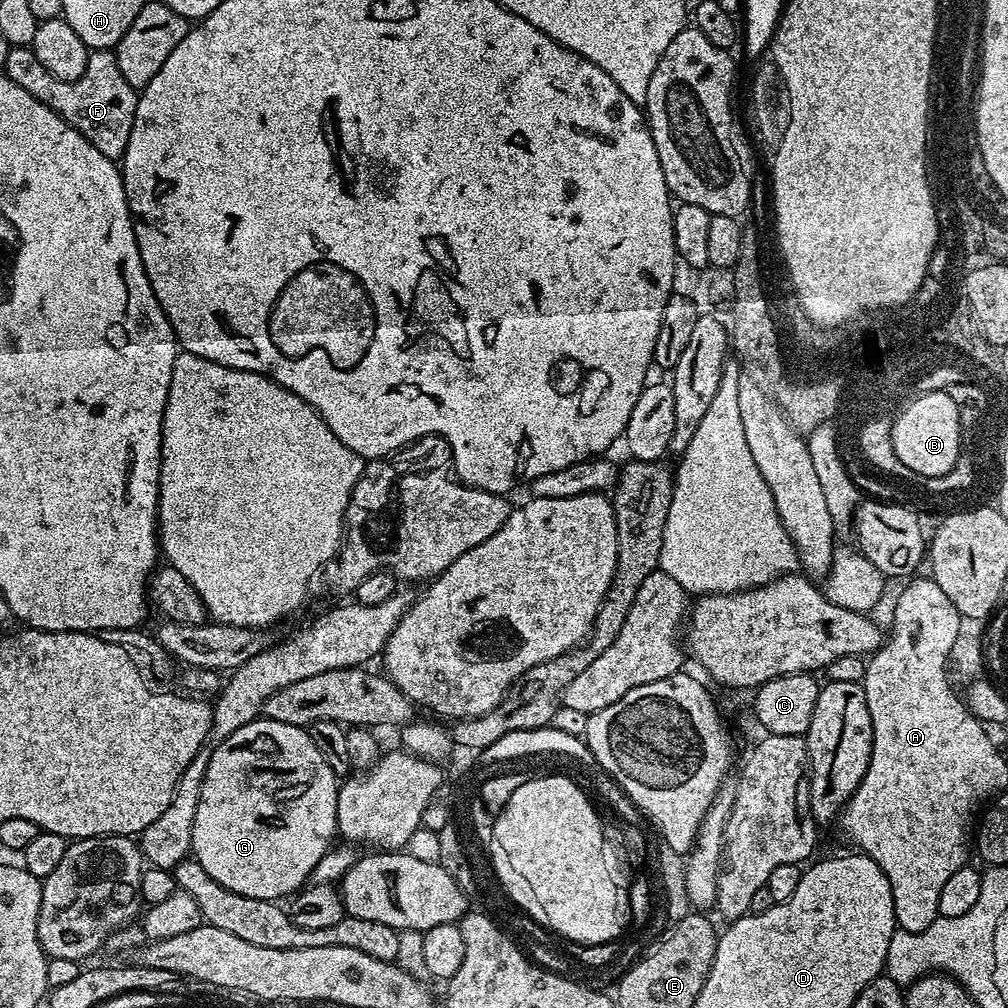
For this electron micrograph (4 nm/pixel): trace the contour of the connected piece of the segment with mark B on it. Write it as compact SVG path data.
M925 396L917 400L912 408L900 408L896 421L890 424L894 444L894 454L901 469L909 468L916 478L946 474L958 462L961 442L956 437L957 408L947 396Z

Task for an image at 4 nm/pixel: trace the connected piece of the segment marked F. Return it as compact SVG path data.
M9 47L2 72L10 78L10 82L18 82L18 86L22 86L26 94L34 94L38 102L50 106L54 114L70 122L70 126L74 126L74 130L78 130L82 138L86 138L98 150L102 150L106 158L119 161L123 157L130 142L130 130L134 126L138 92L130 86L130 82L126 82L126 78L122 78L122 70L118 70L115 51L89 51L82 78L63 80L54 78L54 74L50 74L50 70L46 70L46 66L38 62L31 47Z

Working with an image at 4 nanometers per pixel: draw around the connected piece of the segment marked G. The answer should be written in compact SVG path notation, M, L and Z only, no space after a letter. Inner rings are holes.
M261 718L242 726L242 730L234 730L226 742L215 745L210 754L210 766L206 766L206 778L202 778L202 794L198 802L198 810L194 814L194 834L192 835L191 855L226 890L234 894L246 894L246 898L262 898L273 902L283 901L300 891L308 883L308 876L318 865L319 859L327 854L333 847L332 836L337 835L336 831L336 790L338 777L327 765L326 758L322 751L312 740L308 730L298 726L290 726L286 722L274 722L267 718Z

